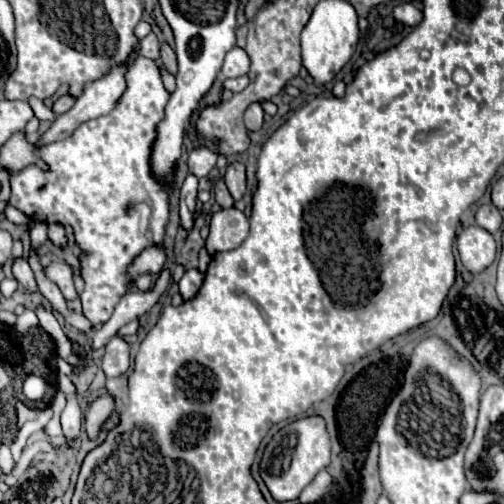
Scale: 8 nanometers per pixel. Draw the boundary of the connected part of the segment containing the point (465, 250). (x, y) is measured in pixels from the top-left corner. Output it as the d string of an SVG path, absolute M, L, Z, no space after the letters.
M471 225L465 227L457 237L457 251L467 271L481 273L493 263L497 255L497 243L489 231Z

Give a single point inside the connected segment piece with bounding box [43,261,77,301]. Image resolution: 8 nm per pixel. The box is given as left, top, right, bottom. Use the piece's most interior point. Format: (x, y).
(60, 273)

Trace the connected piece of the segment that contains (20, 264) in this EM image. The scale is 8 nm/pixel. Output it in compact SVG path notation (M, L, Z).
M13 259L13 275L25 287L27 293L35 293L37 291L35 275L33 275L33 271L31 271L31 267L29 267L29 263L25 259Z

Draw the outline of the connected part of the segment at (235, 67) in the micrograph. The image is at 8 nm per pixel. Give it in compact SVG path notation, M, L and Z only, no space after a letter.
M233 47L223 61L221 75L223 77L241 77L247 73L249 73L249 55L241 47Z

